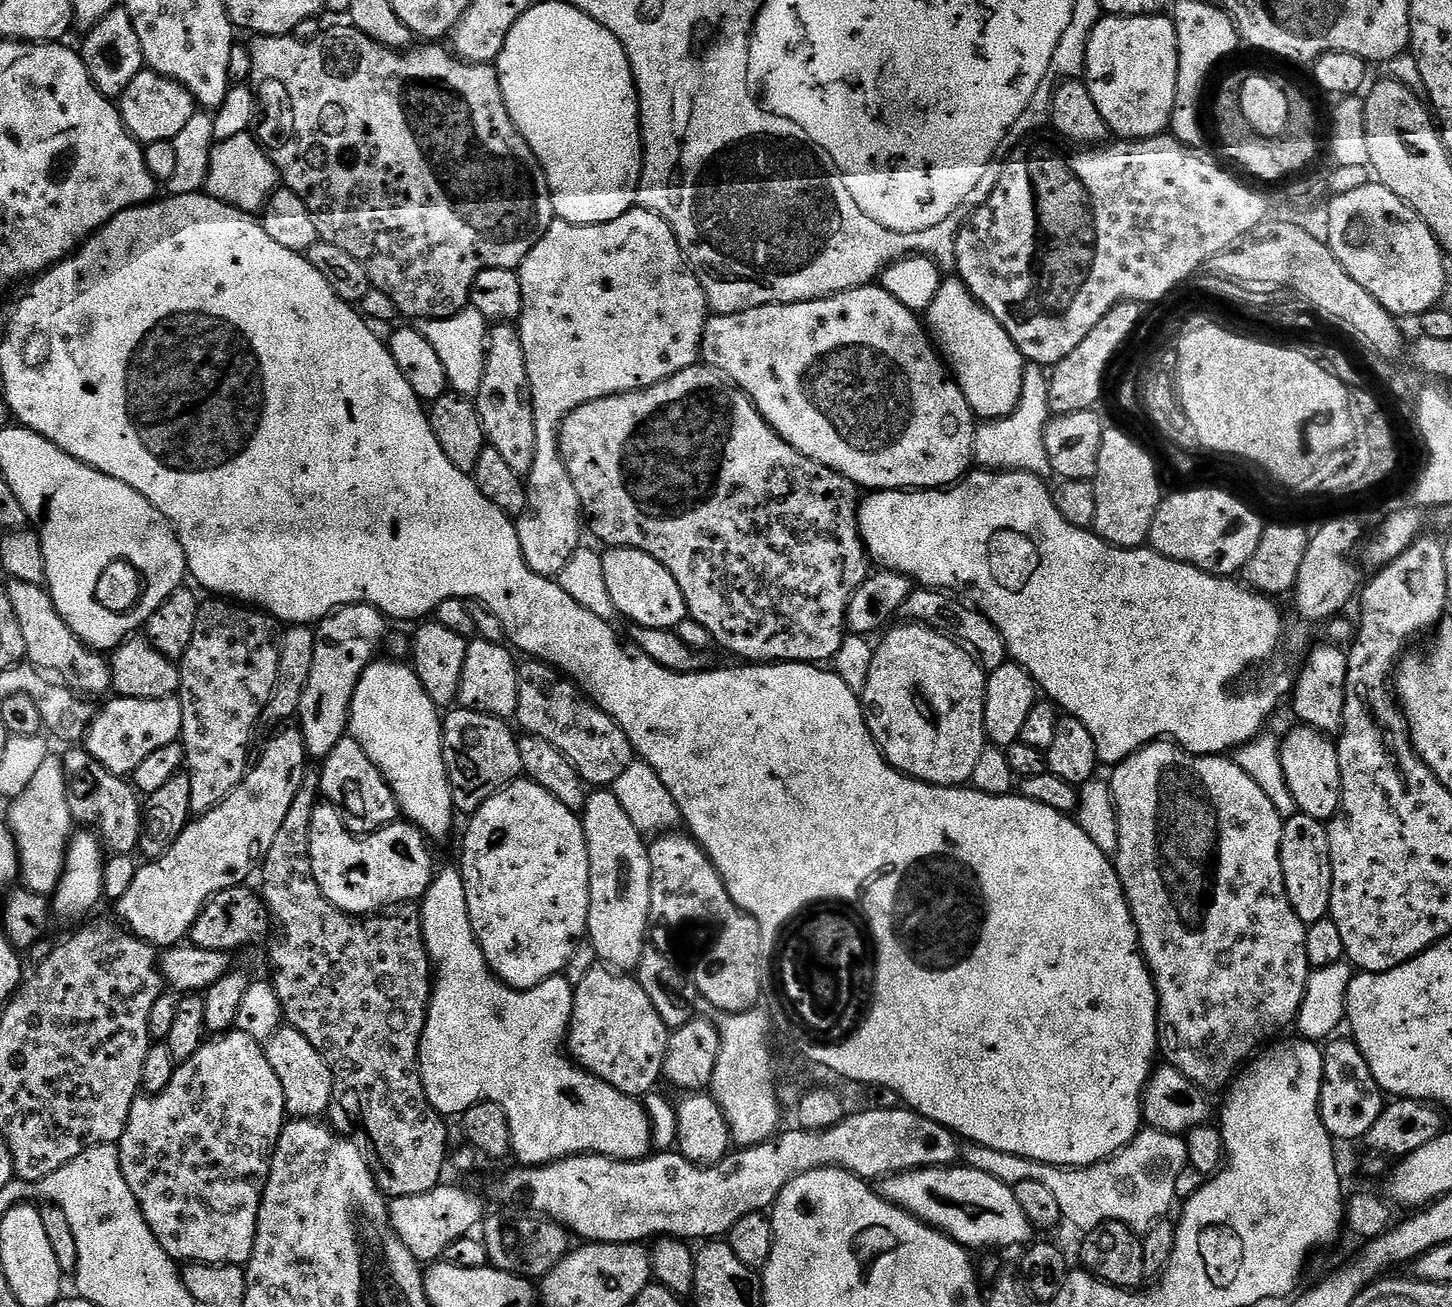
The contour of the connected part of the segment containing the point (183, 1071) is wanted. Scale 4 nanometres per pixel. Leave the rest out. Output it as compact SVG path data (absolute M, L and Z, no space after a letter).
M233 1030L213 1042L205 1043L197 1050L194 1058L183 1061L177 1067L174 1078L170 1078L170 1086L157 1096L141 1094L137 1096L134 1106L130 1106L130 1118L126 1122L126 1130L122 1134L118 1145L120 1150L120 1165L122 1174L126 1178L126 1186L130 1186L130 1194L138 1202L154 1238L166 1250L170 1259L193 1264L210 1264L215 1266L244 1266L254 1250L256 1228L260 1224L260 1203L264 1201L264 1187L270 1178L270 1166L278 1146L278 1138L282 1134L286 1123L284 1110L284 1091L282 1082L278 1082L278 1074L274 1074L274 1066L270 1066L268 1053L262 1047L261 1041L250 1038L246 1033Z

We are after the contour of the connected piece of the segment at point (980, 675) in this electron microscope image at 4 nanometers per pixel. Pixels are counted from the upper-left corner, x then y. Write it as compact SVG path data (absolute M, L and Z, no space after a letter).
M915 622L901 625L901 628L885 631L884 644L875 645L869 678L862 683L866 726L881 754L896 771L924 784L935 784L937 788L967 785L974 774L974 765L986 747L984 699L987 675L976 665L974 658L966 654L966 650L935 628Z

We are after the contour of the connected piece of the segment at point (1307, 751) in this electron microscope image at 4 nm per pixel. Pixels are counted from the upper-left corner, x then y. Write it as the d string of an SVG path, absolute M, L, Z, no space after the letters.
M1296 726L1288 737L1280 740L1280 757L1282 774L1286 774L1286 786L1290 786L1290 794L1294 794L1297 809L1315 820L1331 821L1341 811L1342 774L1335 743L1312 728Z

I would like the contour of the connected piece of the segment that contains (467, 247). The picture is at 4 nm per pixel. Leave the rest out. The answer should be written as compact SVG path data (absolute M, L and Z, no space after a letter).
M351 26L328 28L313 40L299 40L298 37L296 34L256 36L250 44L250 84L262 113L258 120L258 139L274 162L283 187L289 188L302 198L302 202L306 202L316 223L317 233L358 258L358 262L366 266L366 274L373 288L382 290L382 294L390 294L397 313L401 317L413 316L413 321L416 322L446 318L469 307L472 283L484 268L519 269L530 247L529 241L524 239L553 215L552 191L548 188L546 174L536 161L531 146L516 129L516 124L506 110L500 89L500 76L495 67L492 64L465 62L453 55L447 47L439 48L441 45L436 42L425 43L425 48L412 46L404 51L388 48Z

